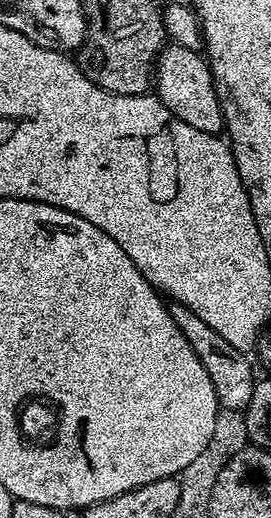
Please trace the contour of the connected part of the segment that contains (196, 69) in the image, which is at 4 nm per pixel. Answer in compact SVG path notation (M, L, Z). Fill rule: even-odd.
M173 43L167 44L159 53L156 62L156 68L152 74L153 84L158 85L156 96L162 102L164 107L168 107L168 111L174 113L174 118L183 125L194 127L196 131L204 131L205 133L221 134L224 129L222 119L222 108L220 107L220 99L218 98L218 89L214 86L214 76L210 70L210 62L197 49L189 49L188 47L180 47Z

